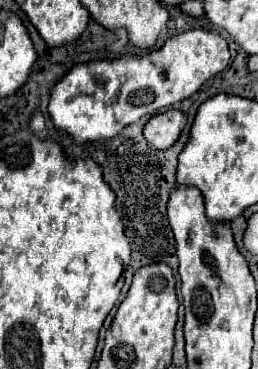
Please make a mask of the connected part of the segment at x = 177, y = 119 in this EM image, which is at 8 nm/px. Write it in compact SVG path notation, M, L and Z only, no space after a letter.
M169 109L151 117L151 121L143 127L143 135L153 149L169 149L181 135L187 119L181 111Z

